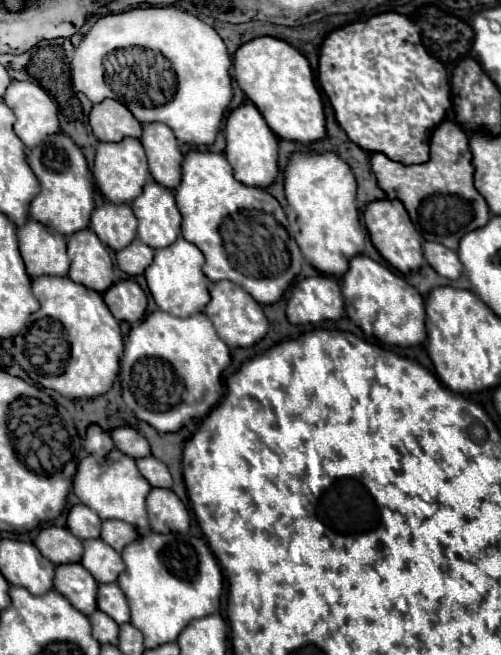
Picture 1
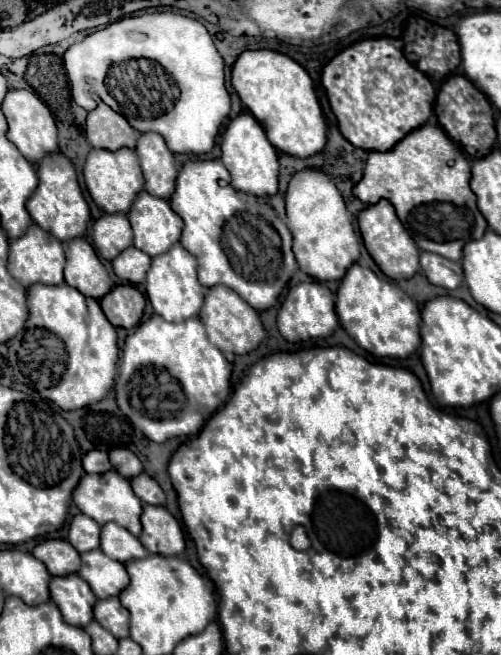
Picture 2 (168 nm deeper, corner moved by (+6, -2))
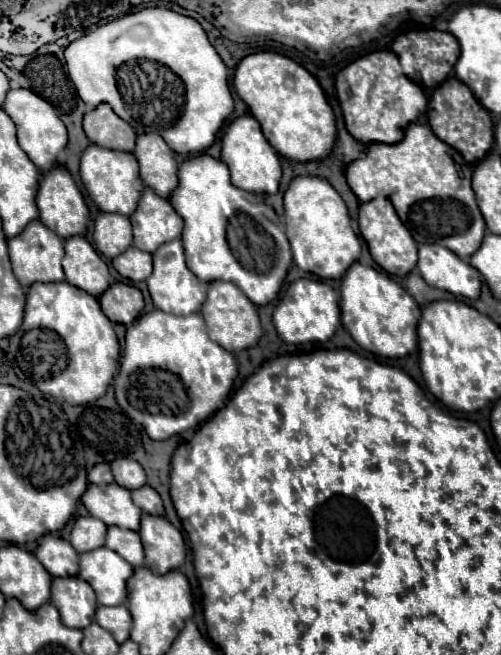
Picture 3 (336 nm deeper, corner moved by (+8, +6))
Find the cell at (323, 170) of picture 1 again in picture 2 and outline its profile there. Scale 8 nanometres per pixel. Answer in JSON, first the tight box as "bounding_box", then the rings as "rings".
{"bounding_box":[285,169,359,281],"rings":[[[305,169],[293,175],[285,201],[287,227],[293,235],[293,253],[299,269],[319,281],[339,281],[347,273],[349,265],[359,259],[359,241],[351,215],[331,177],[317,169]]]}

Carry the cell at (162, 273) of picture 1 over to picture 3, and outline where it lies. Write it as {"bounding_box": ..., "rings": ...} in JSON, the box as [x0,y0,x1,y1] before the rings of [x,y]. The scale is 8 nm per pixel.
{"bounding_box":[147,239,207,315],"rings":[[[181,239],[167,241],[153,253],[153,273],[147,279],[147,287],[155,307],[173,315],[197,313],[207,297],[207,283],[199,281],[185,263],[185,251],[181,245]]]}

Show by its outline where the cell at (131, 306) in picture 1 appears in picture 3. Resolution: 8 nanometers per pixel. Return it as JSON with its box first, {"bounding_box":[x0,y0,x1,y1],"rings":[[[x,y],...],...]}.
{"bounding_box":[99,283,145,325],"rings":[[[113,283],[99,297],[99,303],[103,313],[113,323],[123,323],[123,325],[131,325],[145,305],[141,291],[129,283]]]}

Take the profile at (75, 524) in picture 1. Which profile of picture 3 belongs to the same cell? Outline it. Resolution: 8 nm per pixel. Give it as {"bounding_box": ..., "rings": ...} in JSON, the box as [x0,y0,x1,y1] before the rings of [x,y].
{"bounding_box":[69,515,107,553],"rings":[[[91,515],[79,517],[73,523],[69,541],[77,553],[85,553],[85,551],[91,551],[91,549],[105,545],[105,531],[107,531],[107,525],[103,521],[95,519]]]}

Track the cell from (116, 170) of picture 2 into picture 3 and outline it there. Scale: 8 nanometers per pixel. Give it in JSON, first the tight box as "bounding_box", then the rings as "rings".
{"bounding_box":[81,145,143,215],"rings":[[[89,145],[81,155],[81,181],[97,203],[97,207],[105,213],[121,213],[131,215],[143,191],[143,181],[139,177],[139,163],[133,153],[113,151],[99,145]]]}

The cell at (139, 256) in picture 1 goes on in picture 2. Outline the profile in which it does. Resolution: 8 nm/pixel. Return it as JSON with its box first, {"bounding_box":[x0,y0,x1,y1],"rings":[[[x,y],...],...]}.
{"bounding_box":[113,247,151,285],"rings":[[[127,247],[119,257],[113,259],[113,271],[119,279],[139,285],[145,281],[147,269],[151,267],[151,257],[137,247]]]}

